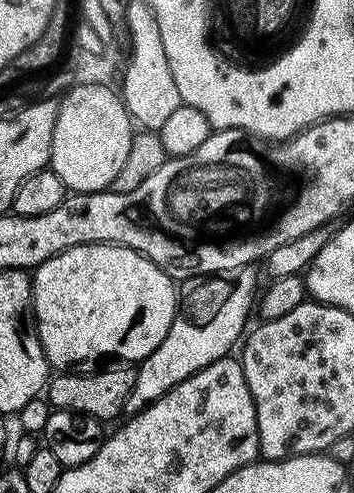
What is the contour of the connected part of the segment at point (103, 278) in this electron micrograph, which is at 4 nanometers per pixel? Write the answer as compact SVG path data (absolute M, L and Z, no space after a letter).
M88 243L87 245L79 245L78 247L72 247L71 249L67 249L63 253L59 253L55 257L51 257L47 261L43 261L36 267L36 269L32 272L31 275L33 281L33 318L37 320L37 336L39 337L39 341L43 345L43 353L47 357L47 361L49 362L50 368L56 369L58 372L65 373L70 369L77 369L80 363L89 363L85 365L93 365L96 359L105 359L101 361L124 361L126 363L131 363L134 365L140 364L141 360L146 359L151 353L155 353L155 349L159 349L159 345L163 341L163 337L167 337L167 329L171 329L171 325L173 324L173 318L177 316L177 308L179 306L179 291L175 288L175 280L169 276L166 271L163 269L159 269L159 265L155 265L147 256L139 254L137 251L132 251L129 247L119 247L115 243Z

